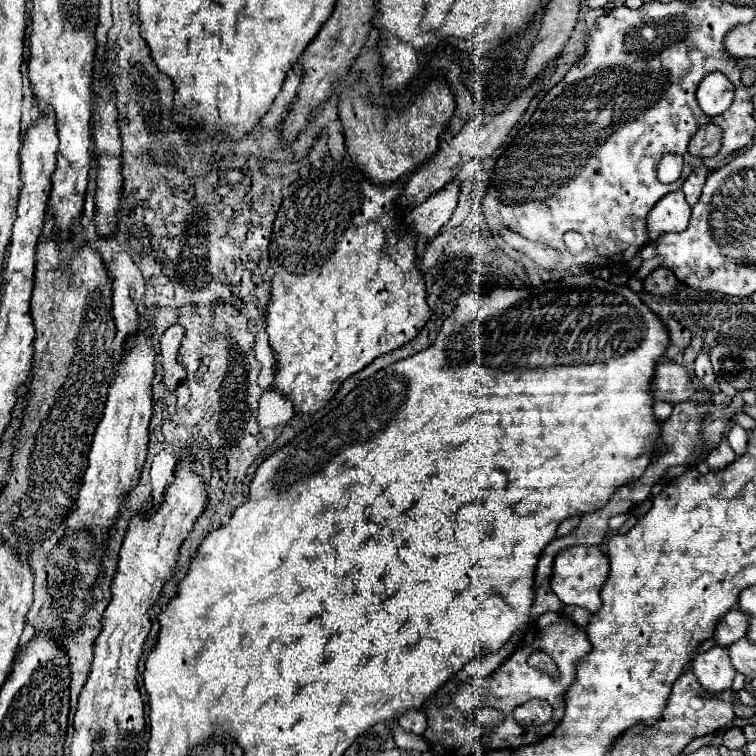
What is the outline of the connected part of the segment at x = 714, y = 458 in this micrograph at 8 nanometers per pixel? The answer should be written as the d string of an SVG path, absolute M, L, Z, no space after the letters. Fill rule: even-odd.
M723 437L721 443L709 453L707 463L709 463L709 469L711 469L711 471L717 471L717 467L725 467L725 465L729 465L729 461L733 461L733 459L735 459L735 451L733 451L731 445L727 443L727 439Z

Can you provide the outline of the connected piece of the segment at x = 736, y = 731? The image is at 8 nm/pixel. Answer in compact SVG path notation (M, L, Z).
M739 727L725 729L725 733L723 733L723 745L727 749L741 749L745 743L747 743L747 739L745 739L745 735L743 735L743 731Z

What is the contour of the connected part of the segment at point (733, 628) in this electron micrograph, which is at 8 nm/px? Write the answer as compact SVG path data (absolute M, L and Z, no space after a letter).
M731 609L725 613L725 617L717 623L715 627L715 633L713 633L713 639L715 643L719 645L731 645L735 643L737 639L745 637L745 631L747 631L747 615L741 613L739 609Z

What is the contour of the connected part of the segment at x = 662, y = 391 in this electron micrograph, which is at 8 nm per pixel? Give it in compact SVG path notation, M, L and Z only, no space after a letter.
M679 363L657 365L651 383L651 397L655 401L671 401L675 405L691 399L691 395L683 393L695 393L695 385L691 383L687 367Z

